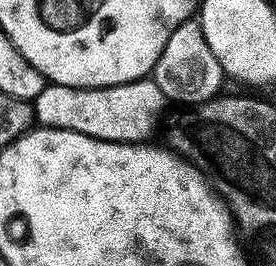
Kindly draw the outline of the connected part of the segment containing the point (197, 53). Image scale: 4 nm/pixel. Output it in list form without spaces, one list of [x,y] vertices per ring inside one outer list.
[[[192,18],[181,22],[169,34],[169,42],[165,42],[165,50],[161,50],[161,58],[157,58],[153,69],[153,79],[161,86],[161,94],[165,94],[168,102],[175,100],[183,106],[204,104],[220,95],[219,88],[225,81],[225,73],[221,62],[209,50],[209,42],[205,42],[205,34],[198,19]]]

